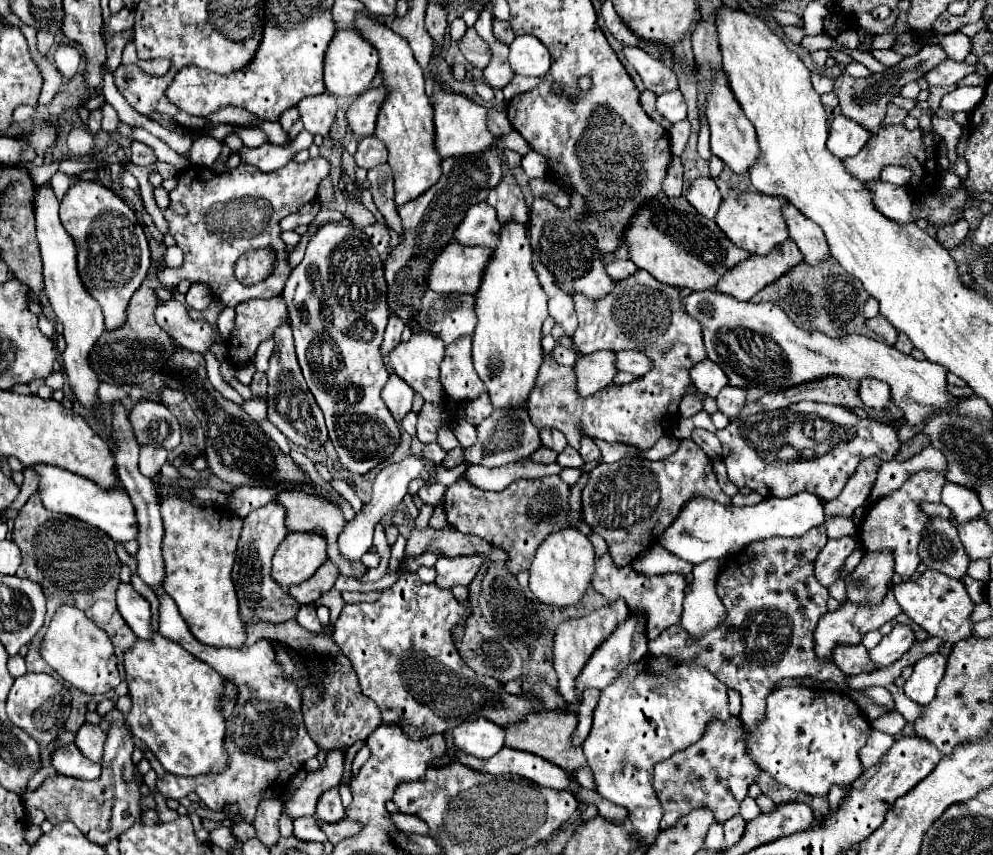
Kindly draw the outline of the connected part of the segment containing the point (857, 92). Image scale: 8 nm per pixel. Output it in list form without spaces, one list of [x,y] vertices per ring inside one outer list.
[[[929,43],[929,45],[923,45],[919,53],[907,57],[905,61],[901,61],[899,65],[895,67],[887,67],[883,73],[877,73],[877,75],[871,75],[869,79],[855,79],[847,73],[843,73],[841,77],[835,79],[835,85],[833,85],[833,93],[837,95],[839,99],[839,107],[841,107],[841,113],[849,119],[853,119],[855,123],[859,123],[863,129],[871,131],[871,133],[877,133],[879,127],[881,127],[881,121],[885,117],[885,109],[887,109],[887,103],[893,95],[899,95],[901,87],[907,83],[907,81],[915,81],[919,79],[921,75],[925,75],[929,69],[933,69],[937,63],[941,63],[943,59],[947,59],[945,51],[941,49],[941,45],[935,45],[935,43]]]

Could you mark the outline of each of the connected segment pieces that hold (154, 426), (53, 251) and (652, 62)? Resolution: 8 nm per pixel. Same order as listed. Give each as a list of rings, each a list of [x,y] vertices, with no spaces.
[[[139,401],[129,411],[129,423],[139,445],[161,445],[171,451],[181,441],[181,431],[175,415],[157,401]]]
[[[43,183],[35,189],[33,197],[35,205],[35,229],[37,229],[37,243],[41,251],[43,261],[43,277],[45,277],[45,295],[57,315],[57,321],[63,325],[63,337],[67,341],[67,347],[63,351],[63,367],[67,381],[75,393],[75,397],[83,403],[87,409],[95,409],[97,401],[97,385],[99,379],[95,371],[87,365],[87,357],[91,347],[97,343],[101,333],[105,331],[103,325],[103,313],[97,301],[93,301],[91,293],[81,285],[81,277],[77,273],[77,249],[69,233],[59,221],[59,199],[55,197],[49,183]]]
[[[623,47],[623,53],[625,53],[627,61],[635,67],[635,71],[641,75],[645,87],[651,93],[661,95],[665,91],[679,89],[679,81],[677,81],[675,73],[657,57],[645,53],[639,47]]]

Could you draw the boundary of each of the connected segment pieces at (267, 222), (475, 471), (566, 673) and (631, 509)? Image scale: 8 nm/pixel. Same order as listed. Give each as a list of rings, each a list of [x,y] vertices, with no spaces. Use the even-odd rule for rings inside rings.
[[[319,157],[319,159],[309,159],[305,163],[297,163],[297,161],[289,161],[285,167],[277,169],[277,171],[271,171],[271,173],[263,173],[259,169],[255,169],[253,165],[247,165],[247,163],[241,163],[237,169],[233,169],[231,173],[215,173],[207,167],[199,167],[199,165],[191,165],[187,169],[187,173],[179,173],[179,185],[169,193],[169,199],[173,203],[183,203],[185,209],[187,209],[187,215],[179,215],[175,213],[173,209],[165,209],[163,211],[163,217],[169,225],[169,235],[173,235],[177,247],[181,247],[185,259],[183,259],[183,265],[181,267],[159,267],[157,269],[157,279],[163,287],[169,287],[169,289],[175,289],[179,285],[179,281],[183,279],[189,279],[191,283],[203,283],[207,285],[213,295],[217,295],[227,307],[235,307],[237,303],[241,301],[247,301],[247,299],[257,299],[257,297],[275,297],[275,295],[281,295],[283,293],[283,287],[285,287],[285,281],[289,279],[289,273],[293,271],[291,265],[289,265],[289,251],[287,251],[287,245],[283,243],[281,239],[281,233],[279,233],[279,221],[291,213],[297,213],[307,201],[315,199],[315,193],[317,193],[317,185],[329,175],[329,161]],[[259,247],[273,247],[275,253],[277,253],[277,263],[275,263],[275,273],[261,281],[259,285],[241,285],[235,275],[233,275],[233,267],[235,267],[235,261],[239,259],[239,255],[251,251],[251,249],[259,249]]]
[[[525,459],[523,463],[509,463],[505,467],[483,467],[483,465],[473,465],[465,471],[465,475],[471,479],[471,483],[479,489],[489,489],[489,491],[501,491],[505,485],[509,485],[515,479],[527,477],[527,479],[537,479],[543,475],[557,475],[561,467],[557,463],[551,465],[537,465],[531,459]]]
[[[613,601],[585,617],[573,617],[569,621],[563,621],[557,629],[555,629],[555,637],[553,637],[553,667],[557,671],[559,677],[559,693],[565,697],[565,701],[577,701],[575,695],[575,677],[579,675],[581,667],[587,663],[587,659],[591,657],[591,653],[601,645],[601,641],[605,641],[611,631],[617,627],[617,623],[621,623],[625,617],[629,615],[629,607],[625,605],[625,601]]]
[[[683,439],[679,449],[663,461],[627,457],[611,465],[599,463],[595,469],[591,469],[589,481],[581,493],[583,521],[607,541],[615,565],[625,567],[651,545],[653,533],[655,541],[661,537],[691,495],[705,495],[723,505],[731,503],[731,497],[727,497],[717,483],[709,457],[691,439]],[[667,463],[677,467],[675,477],[665,475]]]

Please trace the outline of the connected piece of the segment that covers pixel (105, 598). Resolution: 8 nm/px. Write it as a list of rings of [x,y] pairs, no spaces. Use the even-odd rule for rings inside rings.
[[[33,493],[29,497],[29,501],[23,505],[23,509],[17,513],[15,517],[15,529],[13,529],[13,541],[17,543],[17,547],[21,549],[23,561],[21,567],[17,569],[17,577],[27,577],[35,583],[43,585],[43,591],[47,595],[47,615],[45,615],[45,625],[49,623],[49,617],[55,613],[55,609],[59,605],[73,605],[77,609],[83,609],[87,613],[87,617],[97,623],[111,639],[115,649],[117,658],[117,667],[122,675],[121,683],[114,690],[105,694],[106,698],[115,696],[127,696],[129,689],[125,679],[125,671],[123,668],[123,655],[127,649],[131,648],[133,641],[137,639],[135,633],[129,629],[129,625],[121,619],[117,605],[115,605],[115,591],[117,585],[121,583],[119,579],[119,569],[121,569],[121,561],[115,555],[115,543],[101,531],[97,531],[95,527],[77,521],[77,519],[69,519],[63,515],[53,515],[49,511],[43,509],[41,499],[37,493]],[[75,563],[85,563],[85,575],[81,575],[83,583],[85,583],[85,591],[79,591],[79,573],[71,571],[71,567]],[[57,573],[61,573],[61,585],[51,583],[49,579],[55,577]]]

